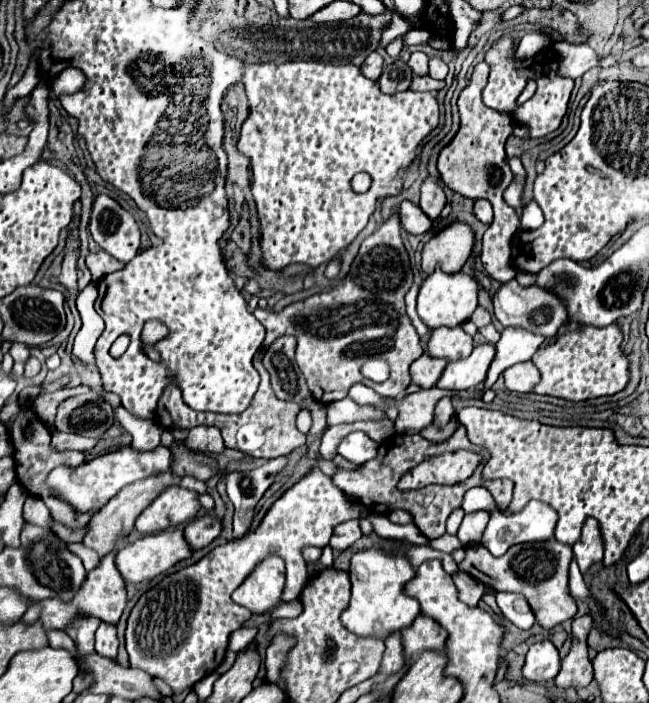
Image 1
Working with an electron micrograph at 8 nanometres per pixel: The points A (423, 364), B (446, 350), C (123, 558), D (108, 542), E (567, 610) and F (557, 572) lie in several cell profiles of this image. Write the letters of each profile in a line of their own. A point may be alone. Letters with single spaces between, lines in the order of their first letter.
A
B
C
D
E F

